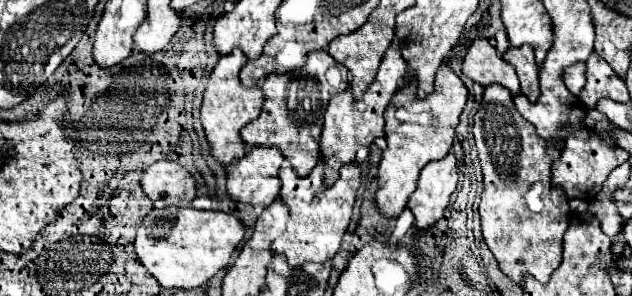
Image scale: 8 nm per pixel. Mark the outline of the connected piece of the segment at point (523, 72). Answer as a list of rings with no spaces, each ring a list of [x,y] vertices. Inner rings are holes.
[[[531,45],[509,47],[503,53],[503,59],[515,67],[517,77],[521,81],[523,95],[527,95],[529,101],[537,101],[537,97],[541,95],[541,89],[539,89],[539,67],[533,59],[533,47]]]

